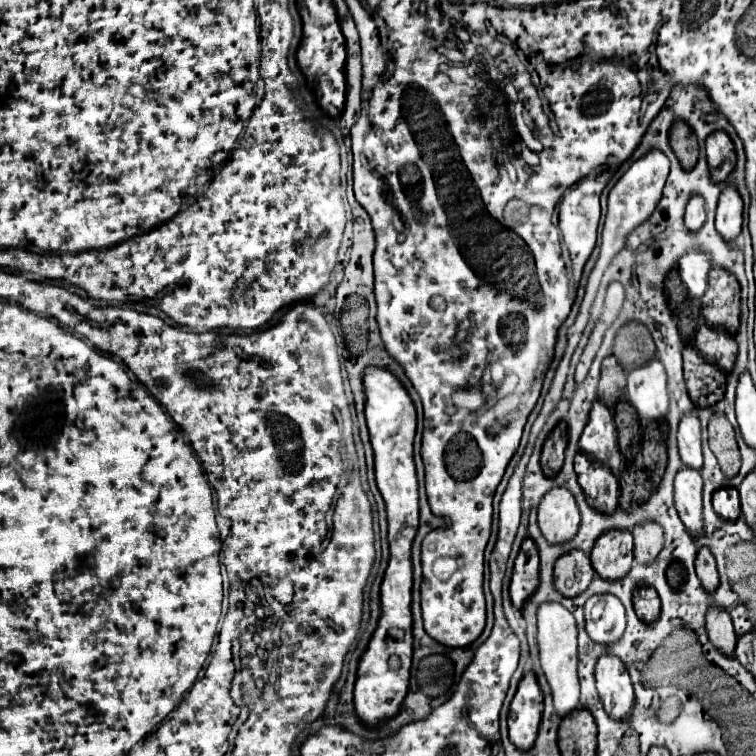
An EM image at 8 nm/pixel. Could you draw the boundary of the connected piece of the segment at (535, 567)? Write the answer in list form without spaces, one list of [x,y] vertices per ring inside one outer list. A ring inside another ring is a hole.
[[[526,538],[516,558],[512,584],[510,584],[510,598],[518,610],[522,610],[528,596],[536,592],[540,580],[538,572],[540,572],[540,560],[538,560],[536,544],[532,538]]]

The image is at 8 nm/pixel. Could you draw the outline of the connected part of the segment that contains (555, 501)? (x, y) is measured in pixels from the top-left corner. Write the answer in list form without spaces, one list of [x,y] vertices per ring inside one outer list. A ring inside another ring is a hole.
[[[566,488],[550,490],[538,506],[538,526],[550,544],[562,544],[578,534],[580,510]]]

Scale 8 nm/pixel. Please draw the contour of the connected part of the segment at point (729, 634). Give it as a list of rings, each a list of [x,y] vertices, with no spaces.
[[[710,606],[706,612],[706,632],[710,642],[726,656],[734,656],[734,648],[736,648],[736,632],[732,626],[732,618],[728,616],[728,612],[724,612],[718,606]]]

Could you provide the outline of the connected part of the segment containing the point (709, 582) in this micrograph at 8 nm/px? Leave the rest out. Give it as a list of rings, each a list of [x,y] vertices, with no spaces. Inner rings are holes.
[[[704,546],[698,550],[698,556],[696,556],[696,574],[702,582],[702,588],[706,592],[714,592],[718,588],[718,570],[716,570],[716,562],[714,562],[714,556],[710,554],[710,550]]]

